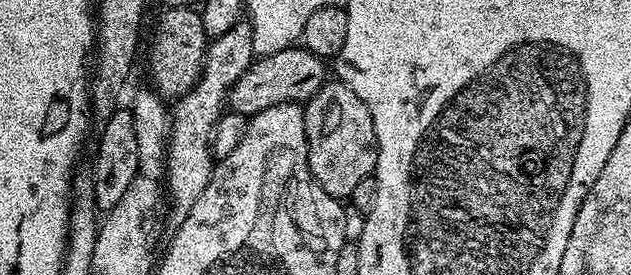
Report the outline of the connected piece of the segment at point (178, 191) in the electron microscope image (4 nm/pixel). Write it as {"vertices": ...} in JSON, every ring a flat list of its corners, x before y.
{"vertices":[[242,20,210,41,209,47,205,49,205,63,199,80,182,98,172,103,163,183,167,191,167,218,169,214,170,227,181,226,183,220,187,220,187,212,195,208,195,200,203,196,203,188,207,188,215,165,211,145,213,129,226,109,229,89,254,61,252,28,248,21]]}

